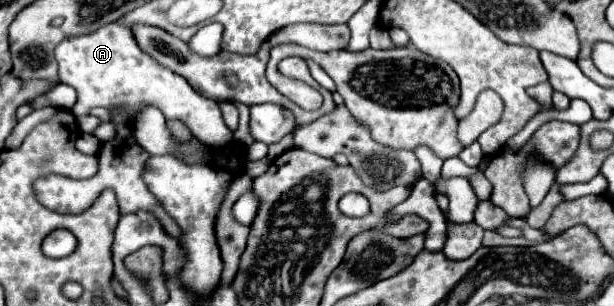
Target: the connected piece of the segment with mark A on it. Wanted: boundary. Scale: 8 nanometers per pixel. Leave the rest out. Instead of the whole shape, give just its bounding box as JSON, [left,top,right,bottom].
[54,22,234,238]

